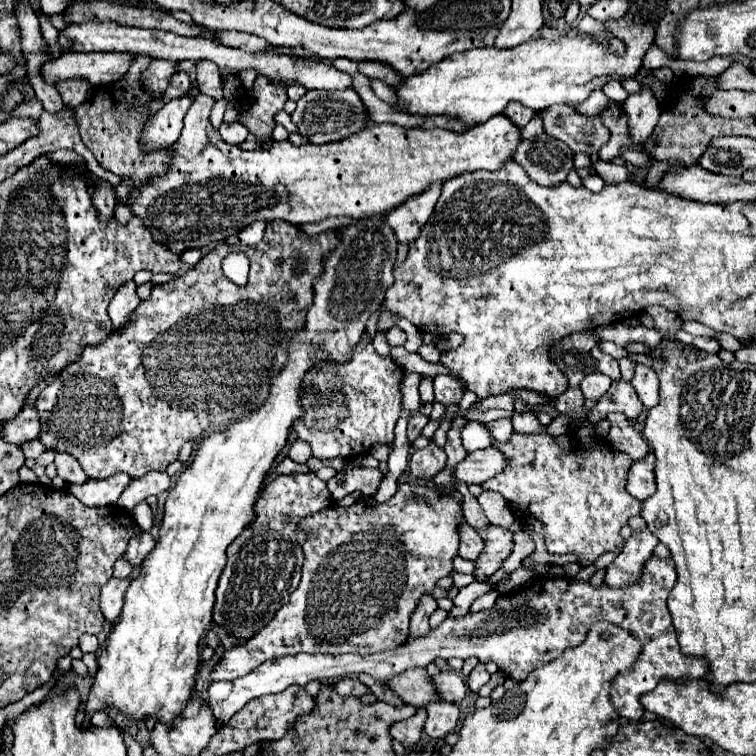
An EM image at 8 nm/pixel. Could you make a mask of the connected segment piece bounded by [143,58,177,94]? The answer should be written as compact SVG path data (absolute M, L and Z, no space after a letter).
M155 60L155 64L149 66L149 70L145 72L145 86L149 86L149 90L155 90L159 94L159 90L165 90L169 84L171 74L175 72L175 62L167 62L167 60Z

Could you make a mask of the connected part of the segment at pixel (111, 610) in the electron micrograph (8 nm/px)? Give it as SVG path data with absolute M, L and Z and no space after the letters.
M111 578L101 588L101 610L107 622L115 622L119 618L121 608L123 608L125 590L129 584L131 584L129 578Z

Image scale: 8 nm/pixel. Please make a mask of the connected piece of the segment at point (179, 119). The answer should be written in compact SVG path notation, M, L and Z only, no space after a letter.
M181 96L181 98L169 100L145 124L143 140L147 140L147 144L151 148L153 148L153 144L155 144L155 148L163 148L163 146L175 144L175 140L179 138L181 128L183 128L183 118L185 118L187 108L191 106L191 100L193 98L195 96Z

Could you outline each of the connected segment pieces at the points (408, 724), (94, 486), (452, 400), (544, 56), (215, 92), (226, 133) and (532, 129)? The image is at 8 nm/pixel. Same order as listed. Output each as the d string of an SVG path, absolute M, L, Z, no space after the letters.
M419 708L417 714L411 716L409 720L391 724L391 736L395 740L399 740L405 748L413 748L419 742L419 734L421 734L421 728L425 724L425 716L427 716L427 710Z
M119 472L107 480L89 480L81 486L67 486L67 492L91 508L103 508L107 504L117 504L117 498L129 484L131 476Z
M449 374L447 376L435 376L433 384L435 384L435 400L441 402L445 408L459 404L459 400L463 398L461 382Z
M619 18L611 24L605 22L605 28L609 30L611 36L617 36L627 44L625 56L615 54L609 48L605 36L595 36L599 42L591 42L591 34L585 34L581 38L565 36L559 42L547 42L547 40L533 38L533 40L519 44L515 48L509 48L509 50L473 48L467 52L451 54L451 56L447 56L447 60L441 60L439 64L433 64L431 68L427 68L427 72L405 78L403 84L399 88L395 88L393 108L407 112L411 116L425 118L425 120L445 116L445 118L455 118L465 126L479 126L479 124L487 122L491 116L501 114L505 110L507 102L511 102L511 100L519 100L521 104L525 104L533 110L545 110L553 104L575 106L575 104L583 102L589 96L589 92L599 90L607 80L611 80L611 78L621 80L627 76L635 76L641 68L641 60L647 52L647 48L655 40L655 24L635 24L631 18Z
M209 60L197 62L197 88L215 100L223 98L223 78L219 74L219 68L215 68L215 64Z
M235 120L235 122L223 122L219 126L219 134L229 144L241 144L249 136L249 130L245 128L245 124L239 124Z
M535 112L531 121L522 129L522 140L531 140L531 138L537 138L537 136L540 136L542 133L544 133L543 121L540 114L541 112Z

